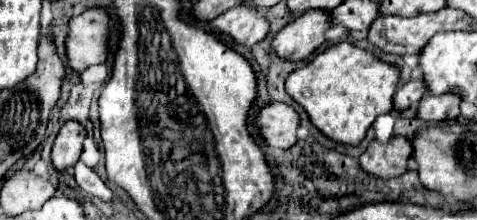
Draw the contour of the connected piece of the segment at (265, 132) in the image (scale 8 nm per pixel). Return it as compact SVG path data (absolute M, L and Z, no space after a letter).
M270 102L256 114L256 130L270 148L290 148L296 142L298 114L282 102Z

